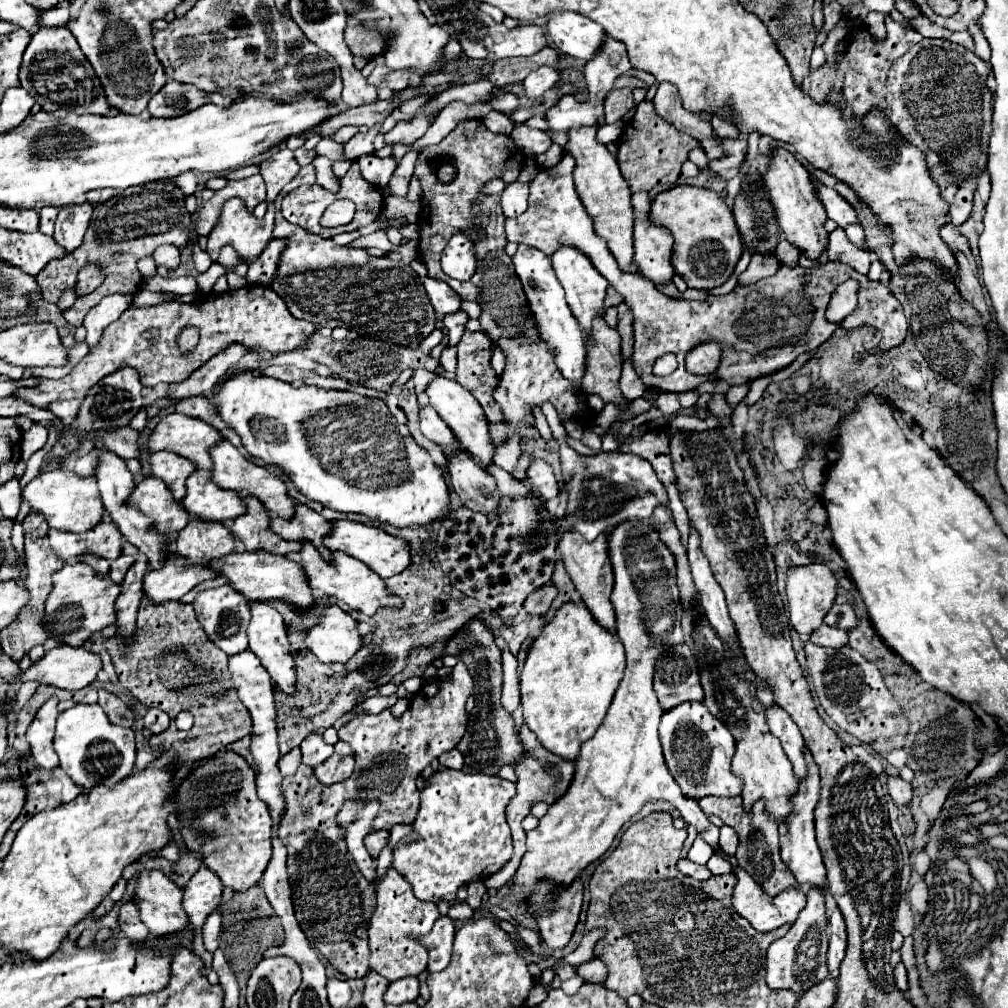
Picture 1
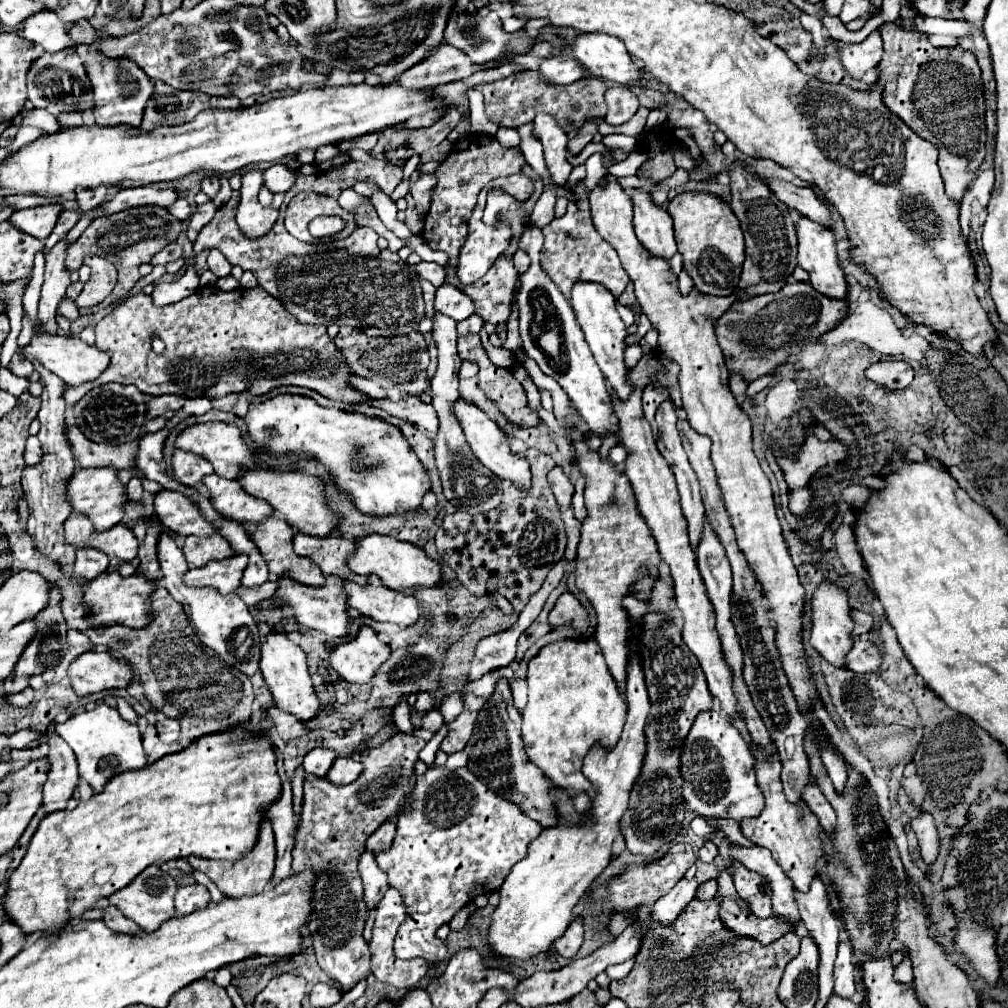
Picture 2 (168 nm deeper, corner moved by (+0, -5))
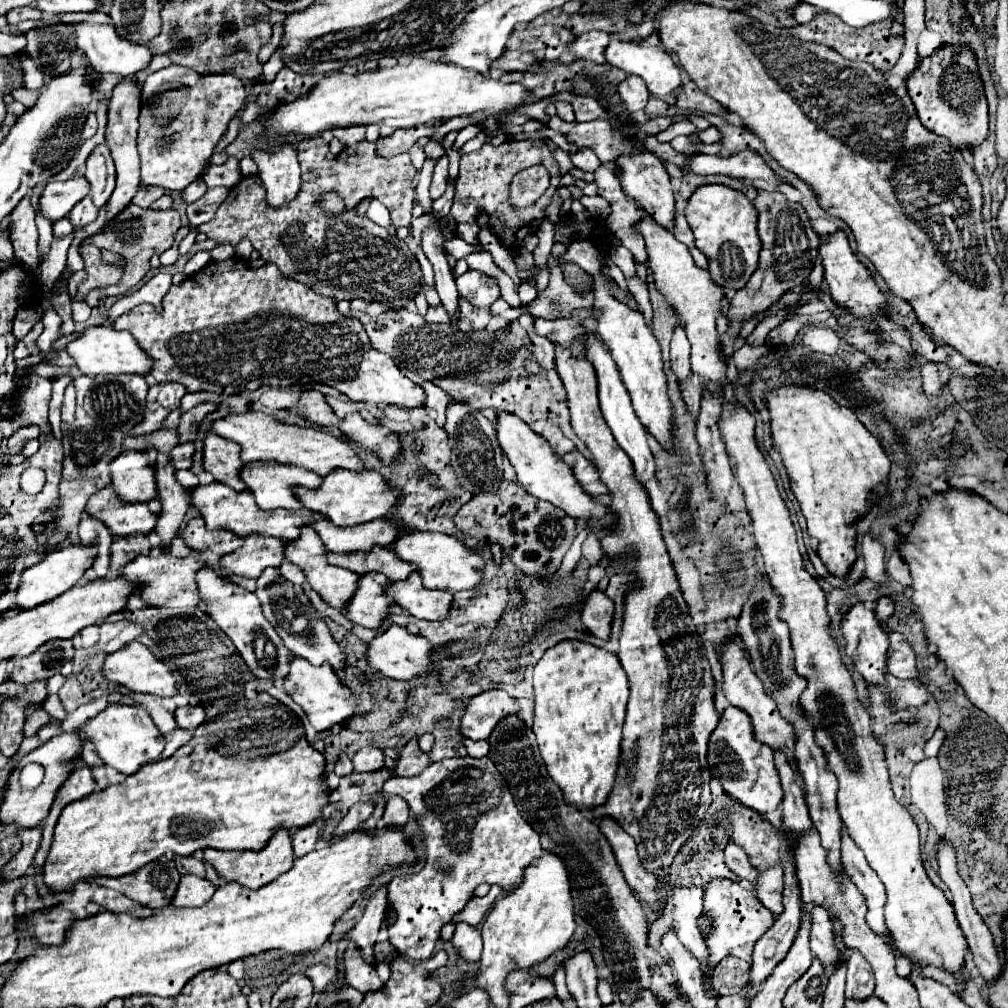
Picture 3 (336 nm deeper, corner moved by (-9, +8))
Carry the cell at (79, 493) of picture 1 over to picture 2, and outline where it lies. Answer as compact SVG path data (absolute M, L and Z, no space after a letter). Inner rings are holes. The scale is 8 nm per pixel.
M106 467L106 469L76 469L74 475L66 483L66 499L72 507L72 513L84 513L92 525L94 531L102 533L112 529L122 521L122 483L116 479L116 469Z

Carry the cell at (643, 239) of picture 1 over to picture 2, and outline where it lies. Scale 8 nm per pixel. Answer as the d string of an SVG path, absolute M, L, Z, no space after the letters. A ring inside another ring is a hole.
M636 191L632 195L632 201L634 201L634 229L638 241L650 255L670 261L678 251L670 215L662 207L656 207L650 195L644 191Z

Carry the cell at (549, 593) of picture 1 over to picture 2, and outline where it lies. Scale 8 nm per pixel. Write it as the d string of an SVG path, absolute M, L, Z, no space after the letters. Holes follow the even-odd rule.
M562 593L554 607L550 609L550 615L548 615L548 621L552 627L558 627L562 623L572 623L576 621L576 631L582 635L586 633L586 627L588 627L588 621L586 621L586 611L584 607L578 603L578 599L572 595L572 593Z

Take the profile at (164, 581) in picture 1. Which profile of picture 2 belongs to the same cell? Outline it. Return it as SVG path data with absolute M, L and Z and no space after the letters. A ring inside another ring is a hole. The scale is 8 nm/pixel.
M232 555L228 559L210 561L204 567L188 569L184 575L184 585L188 585L188 587L214 587L222 595L228 595L240 585L240 577L242 577L244 567L246 567L244 555Z

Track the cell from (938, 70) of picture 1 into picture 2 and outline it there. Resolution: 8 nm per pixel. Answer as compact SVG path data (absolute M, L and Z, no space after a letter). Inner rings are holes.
M886 23L886 55L878 63L884 105L914 133L940 149L938 165L946 195L960 203L986 155L986 103L976 57L960 47L934 47L926 35Z

